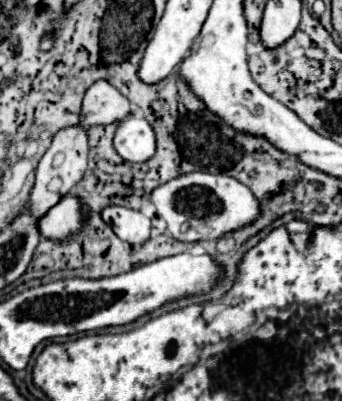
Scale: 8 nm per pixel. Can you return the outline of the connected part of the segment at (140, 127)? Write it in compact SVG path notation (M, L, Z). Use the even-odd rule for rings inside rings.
M144 117L124 119L116 129L114 149L126 161L132 163L148 161L156 151L156 137L152 125Z

